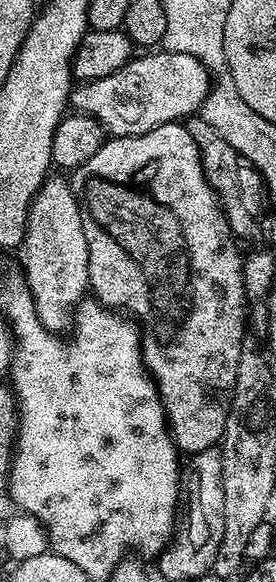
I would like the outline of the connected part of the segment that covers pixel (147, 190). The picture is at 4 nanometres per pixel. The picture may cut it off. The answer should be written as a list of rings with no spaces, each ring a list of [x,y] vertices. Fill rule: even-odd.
[[[175,122],[156,126],[156,130],[148,130],[148,134],[107,139],[100,150],[96,150],[96,154],[92,154],[92,158],[88,158],[88,162],[84,162],[78,168],[73,169],[70,185],[78,199],[83,232],[86,236],[89,258],[88,283],[91,293],[95,296],[95,299],[98,299],[107,307],[116,310],[128,308],[140,320],[138,324],[142,333],[140,338],[142,361],[154,384],[158,387],[158,396],[162,400],[162,407],[166,409],[166,423],[170,426],[170,434],[174,438],[179,453],[193,454],[205,448],[215,447],[225,434],[230,400],[233,398],[234,387],[237,384],[237,363],[240,359],[241,344],[242,340],[248,335],[248,329],[246,329],[248,301],[246,291],[242,286],[244,256],[243,253],[238,253],[239,241],[232,235],[230,223],[226,221],[226,213],[222,211],[218,197],[214,195],[214,191],[210,189],[210,183],[206,181],[206,175],[202,169],[202,159],[198,156],[196,142],[192,142],[189,127],[185,123]],[[114,224],[138,224],[138,228],[146,228],[146,224],[170,224],[170,280],[158,280],[158,272],[154,272],[154,264],[146,264],[146,268],[150,268],[150,272],[146,272],[146,268],[141,267],[141,262],[138,262],[130,254],[130,250],[122,244],[122,240],[114,240]]]

